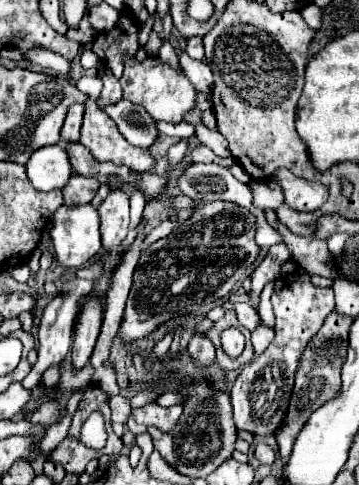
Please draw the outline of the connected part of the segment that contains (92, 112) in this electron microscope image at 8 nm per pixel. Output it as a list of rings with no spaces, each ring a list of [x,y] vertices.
[[[98,75],[94,77],[80,77],[76,87],[88,95],[88,101],[86,101],[86,113],[84,113],[84,123],[82,123],[82,133],[80,133],[80,143],[92,153],[92,157],[96,161],[110,161],[110,163],[116,163],[116,165],[126,165],[130,167],[132,171],[150,171],[152,165],[154,165],[154,159],[150,155],[148,149],[140,149],[140,147],[134,147],[130,145],[122,135],[120,131],[116,129],[116,123],[96,107],[96,95],[100,93],[102,89],[102,79]]]

